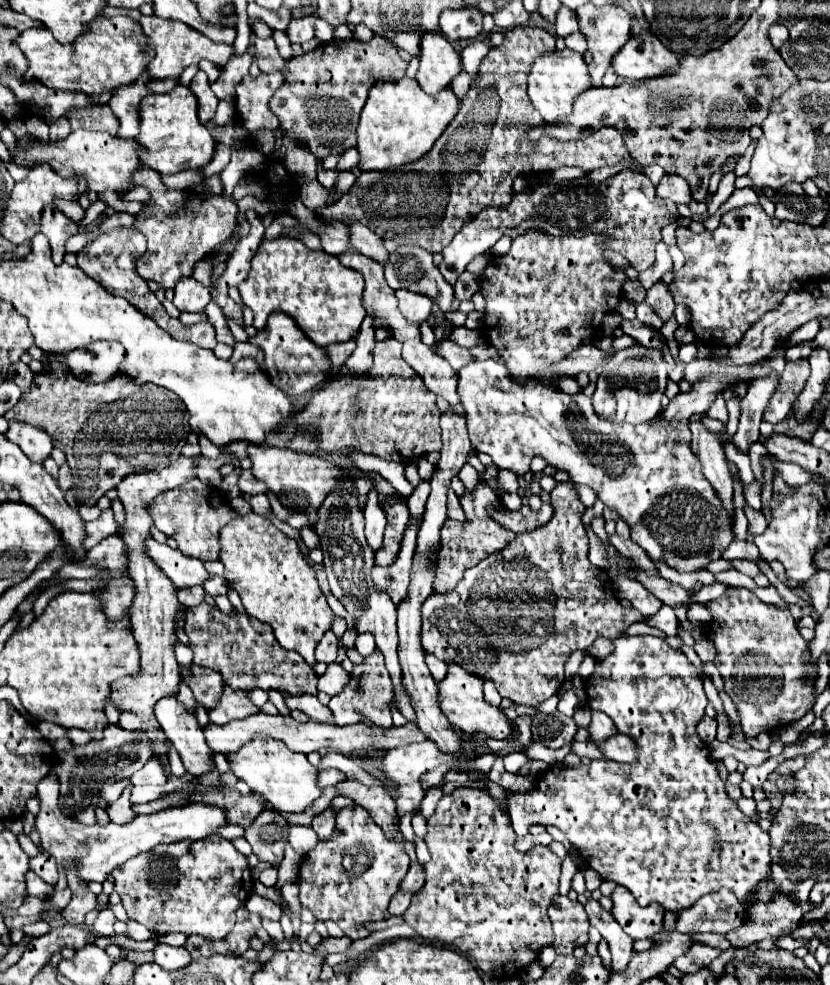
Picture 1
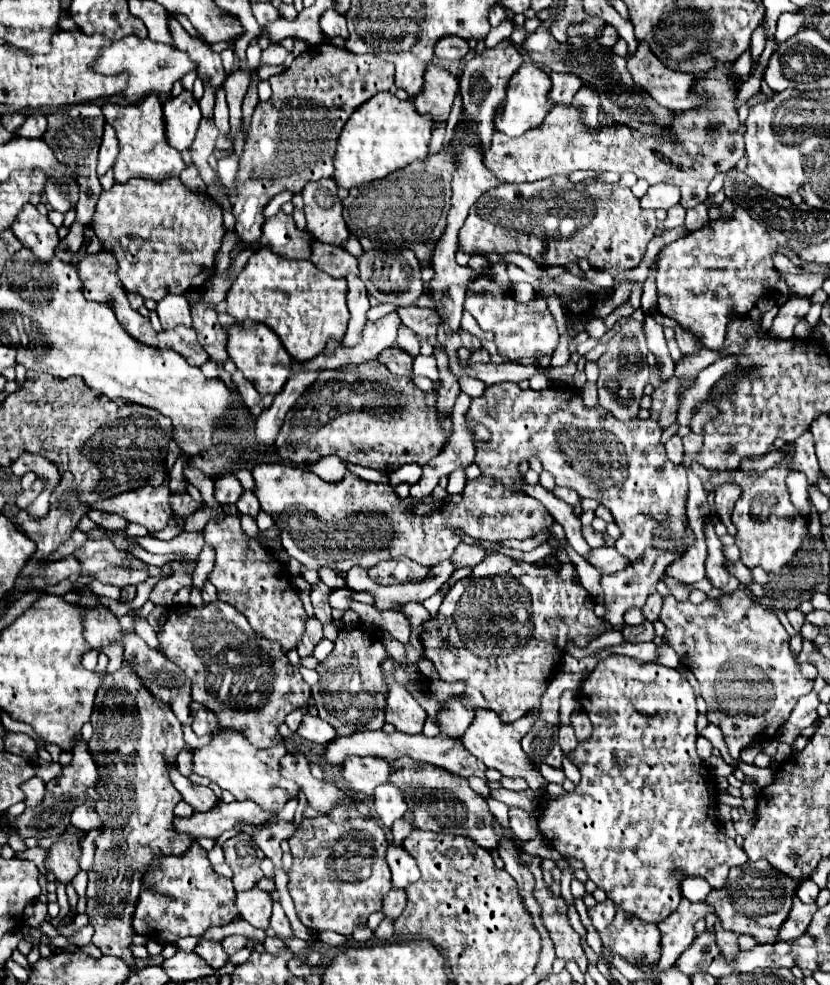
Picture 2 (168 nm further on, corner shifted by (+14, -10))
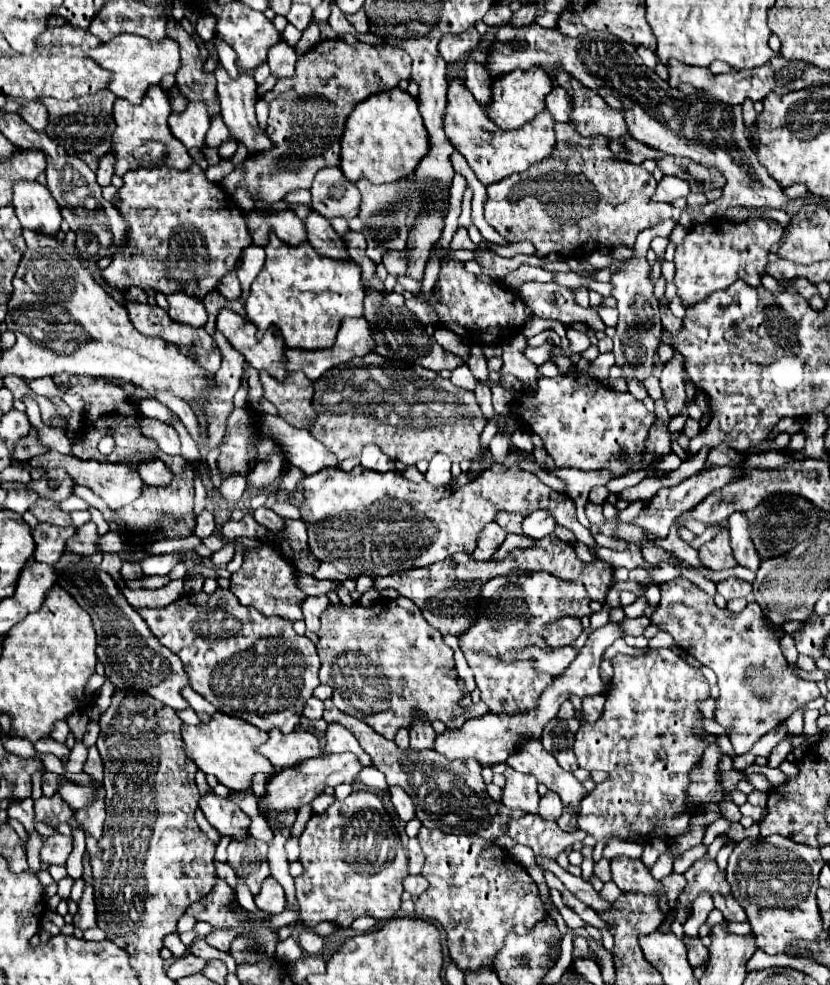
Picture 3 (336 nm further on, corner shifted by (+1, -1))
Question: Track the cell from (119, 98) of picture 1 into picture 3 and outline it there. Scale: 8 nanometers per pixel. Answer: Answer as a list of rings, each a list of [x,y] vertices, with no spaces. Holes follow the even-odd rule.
[[[106,153],[106,155],[100,159],[98,171],[96,171],[98,185],[100,185],[100,187],[106,187],[106,185],[110,185],[110,181],[112,181],[112,175],[114,175],[114,157],[110,157],[110,153]]]

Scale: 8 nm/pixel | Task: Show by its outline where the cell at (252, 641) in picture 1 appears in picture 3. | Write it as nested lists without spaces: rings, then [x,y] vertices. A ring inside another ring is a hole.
[[[220,587],[212,595],[204,591],[190,593],[168,607],[144,607],[138,609],[138,613],[154,637],[180,657],[186,675],[190,677],[190,687],[206,701],[214,703],[216,709],[248,721],[252,721],[254,715],[254,725],[262,731],[278,727],[284,733],[290,733],[298,727],[304,701],[312,695],[312,689],[320,685],[320,659],[316,645],[308,637],[298,635],[289,620],[265,616],[252,607],[244,607],[234,593]],[[260,639],[264,645],[262,667],[256,665],[256,643]],[[304,679],[310,681],[310,687],[304,687]],[[254,683],[262,683],[262,691],[252,687]]]

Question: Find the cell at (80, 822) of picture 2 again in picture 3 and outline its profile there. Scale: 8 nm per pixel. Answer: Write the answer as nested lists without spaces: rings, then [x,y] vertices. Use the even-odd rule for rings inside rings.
[[[60,777],[60,783],[58,783],[58,793],[60,797],[72,807],[72,809],[82,809],[90,803],[90,799],[94,797],[94,789],[92,787],[84,787],[84,785],[78,785],[78,783],[72,783],[64,777]]]

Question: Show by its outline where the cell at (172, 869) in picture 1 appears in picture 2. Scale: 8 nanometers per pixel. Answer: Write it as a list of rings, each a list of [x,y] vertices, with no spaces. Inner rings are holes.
[[[197,840],[185,854],[171,854],[159,858],[157,862],[157,868],[145,874],[143,890],[135,904],[133,930],[137,934],[145,936],[147,940],[175,944],[185,936],[203,938],[209,928],[225,926],[237,916],[233,882],[213,870],[207,852],[199,846]]]

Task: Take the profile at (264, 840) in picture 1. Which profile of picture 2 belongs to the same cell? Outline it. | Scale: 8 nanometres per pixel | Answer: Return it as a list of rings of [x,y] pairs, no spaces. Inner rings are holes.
[[[237,834],[233,838],[229,838],[223,844],[223,852],[225,852],[225,860],[233,870],[233,884],[237,892],[247,892],[253,888],[253,884],[263,878],[261,872],[261,862],[265,858],[263,850],[257,846],[257,842],[253,840],[251,834]]]

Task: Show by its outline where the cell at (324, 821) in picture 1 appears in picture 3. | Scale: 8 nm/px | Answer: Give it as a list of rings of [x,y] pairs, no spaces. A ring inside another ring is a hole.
[[[280,729],[268,731],[268,741],[258,747],[258,753],[262,753],[276,769],[292,767],[302,757],[316,757],[320,753],[318,737],[310,731],[296,733],[304,729],[294,729],[294,733],[282,733]]]

